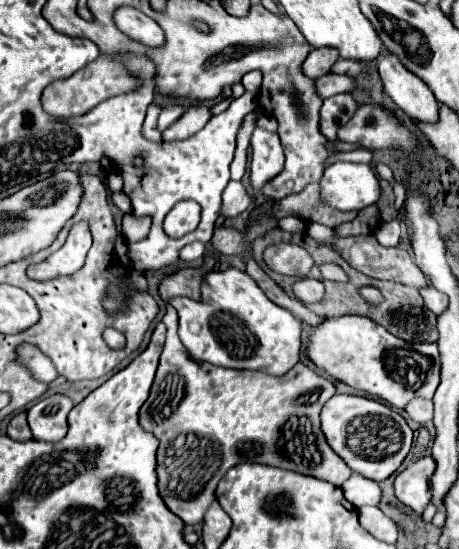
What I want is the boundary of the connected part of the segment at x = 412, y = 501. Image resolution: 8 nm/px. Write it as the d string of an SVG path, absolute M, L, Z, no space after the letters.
M433 456L419 458L409 468L401 470L395 478L395 496L417 514L423 514L431 502L431 476L435 472Z

